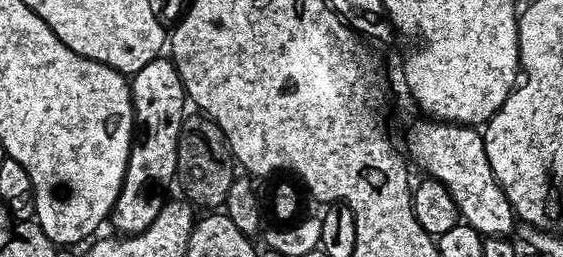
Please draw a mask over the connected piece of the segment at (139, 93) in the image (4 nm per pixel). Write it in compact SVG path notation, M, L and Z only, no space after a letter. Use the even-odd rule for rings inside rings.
M160 56L149 60L145 68L130 75L131 99L135 113L135 133L131 140L131 151L125 168L125 180L121 192L111 209L110 225L115 225L120 235L140 234L161 212L167 185L172 185L177 164L177 144L183 127L185 111L189 106L187 89L183 86L170 57Z

